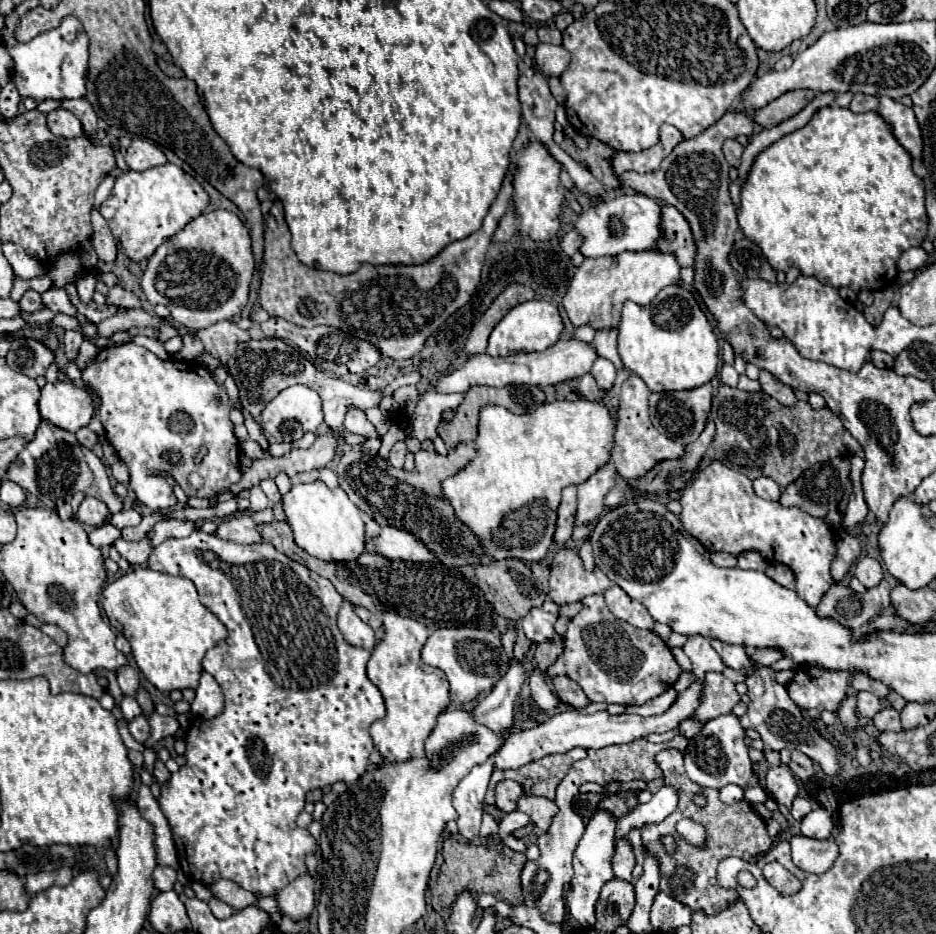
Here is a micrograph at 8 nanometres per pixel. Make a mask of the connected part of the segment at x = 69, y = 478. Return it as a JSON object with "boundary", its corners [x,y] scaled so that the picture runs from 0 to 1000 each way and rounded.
{"boundary":[[[44,451],[40,457],[37,468],[27,476],[27,481],[18,487],[16,496],[12,496],[12,500],[7,500],[3,515],[16,515],[20,517],[27,526],[35,528],[37,532],[42,532],[50,543],[52,536],[76,536],[76,532],[82,526],[89,526],[95,532],[101,532],[106,536],[110,536],[119,549],[127,549],[131,547],[131,539],[129,534],[121,528],[116,513],[112,511],[112,500],[106,494],[104,496],[104,511],[101,506],[95,502],[91,487],[89,487],[89,479],[84,476],[80,464],[74,464],[69,459],[59,457],[52,451]]]}

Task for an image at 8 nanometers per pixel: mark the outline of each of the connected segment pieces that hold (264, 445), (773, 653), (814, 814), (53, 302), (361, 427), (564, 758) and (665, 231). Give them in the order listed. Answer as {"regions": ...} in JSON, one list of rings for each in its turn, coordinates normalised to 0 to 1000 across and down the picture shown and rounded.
{"regions":[[[[255,436],[255,438],[257,438],[257,442],[260,442],[260,449],[262,449],[262,457],[264,457],[266,470],[275,472],[275,474],[279,476],[279,481],[281,481],[281,483],[285,483],[285,481],[287,481],[287,472],[285,472],[285,468],[281,466],[279,455],[277,455],[272,449],[268,449],[268,444],[266,444],[266,442],[264,442],[260,436]]],[[[802,695],[800,706],[809,712],[826,712],[830,706],[834,706],[837,699],[832,695]]],[[[871,864],[858,879],[856,892],[866,898],[884,898],[890,888],[890,877],[879,864]]],[[[54,307],[48,316],[46,316],[46,322],[48,327],[57,333],[57,335],[72,335],[72,337],[78,337],[82,339],[82,331],[76,327],[72,314],[65,309],[65,307]]],[[[375,436],[375,440],[371,440],[369,444],[369,459],[381,466],[394,466],[394,468],[405,468],[401,457],[392,451],[390,440],[384,436]]],[[[614,800],[601,808],[584,808],[572,817],[563,817],[554,823],[542,823],[542,825],[529,825],[522,838],[522,847],[518,858],[527,858],[527,845],[537,834],[548,834],[559,843],[561,851],[580,851],[584,855],[593,853],[595,838],[604,832],[606,823],[612,815],[619,815],[627,808],[623,800]]],[[[706,219],[706,254],[704,260],[696,264],[696,269],[708,269],[715,273],[721,273],[725,286],[738,286],[743,275],[743,260],[738,245],[730,230],[717,222]]]]}

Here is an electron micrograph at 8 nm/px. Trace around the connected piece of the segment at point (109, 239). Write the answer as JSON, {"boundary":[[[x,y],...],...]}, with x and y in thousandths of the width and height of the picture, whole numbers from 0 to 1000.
{"boundary":[[[99,224],[97,228],[97,239],[99,239],[99,254],[97,254],[97,260],[106,273],[108,279],[116,282],[116,279],[123,279],[123,273],[125,273],[125,262],[121,258],[121,252],[110,234],[110,230]]]}

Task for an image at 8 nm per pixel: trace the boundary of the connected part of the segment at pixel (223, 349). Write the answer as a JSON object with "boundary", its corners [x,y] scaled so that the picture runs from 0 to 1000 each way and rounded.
{"boundary":[[[236,344],[236,346],[230,346],[221,352],[215,352],[208,357],[217,369],[219,369],[219,376],[225,378],[228,382],[232,382],[234,387],[240,387],[251,378],[253,369],[257,365],[264,365],[266,363],[266,357],[255,352],[253,348],[245,346],[245,344]]]}

